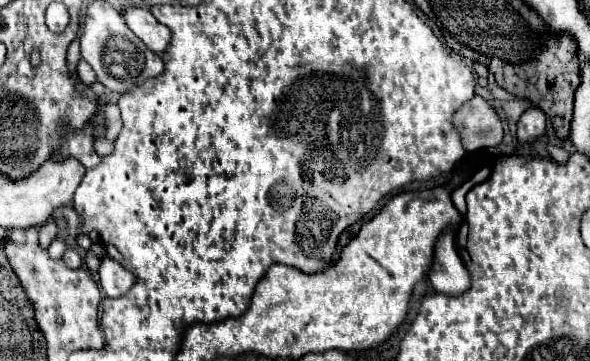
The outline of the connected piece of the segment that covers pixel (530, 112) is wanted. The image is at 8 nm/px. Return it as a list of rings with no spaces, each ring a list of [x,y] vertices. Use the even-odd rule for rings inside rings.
[[[531,106],[523,112],[523,140],[525,142],[533,142],[537,136],[545,134],[545,124],[547,118],[543,114],[543,110]]]

